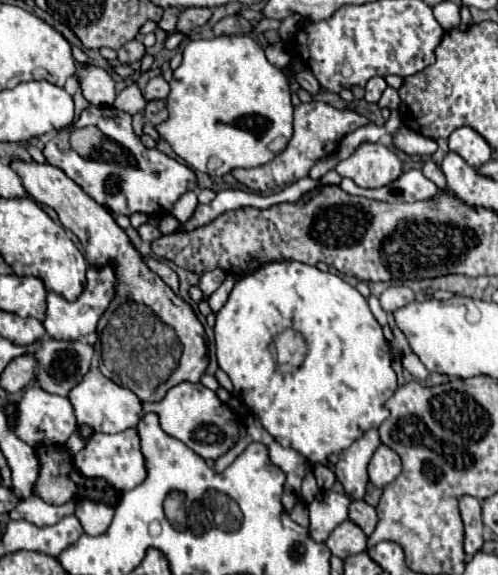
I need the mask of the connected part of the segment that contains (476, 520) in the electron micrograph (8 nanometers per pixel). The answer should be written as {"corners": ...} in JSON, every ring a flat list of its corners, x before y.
{"corners":[[474,497,460,499,460,515,464,521,464,551,466,555,474,555,482,549,482,515,480,515,480,501]]}

